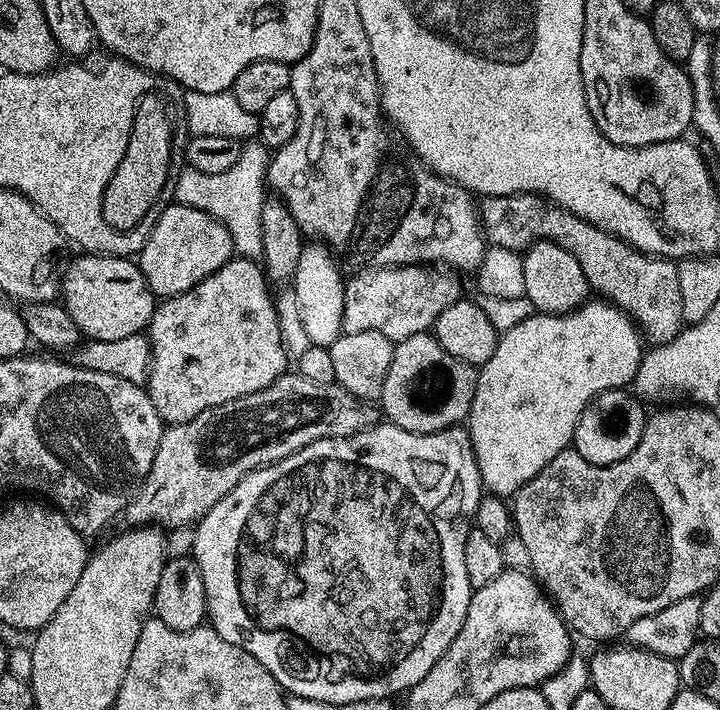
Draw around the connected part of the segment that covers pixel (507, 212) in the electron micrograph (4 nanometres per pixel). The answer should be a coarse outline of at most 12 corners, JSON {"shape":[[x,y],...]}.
{"shape":[[534,192],[485,196],[491,246],[570,250],[649,345],[686,327],[677,261]]}

